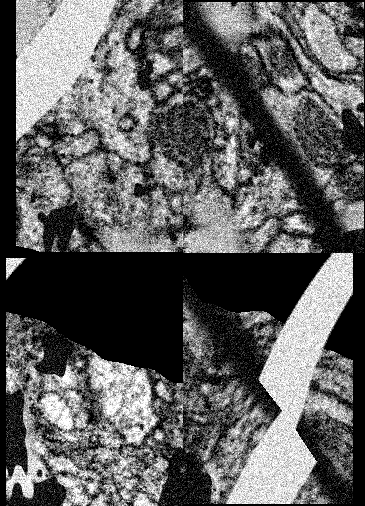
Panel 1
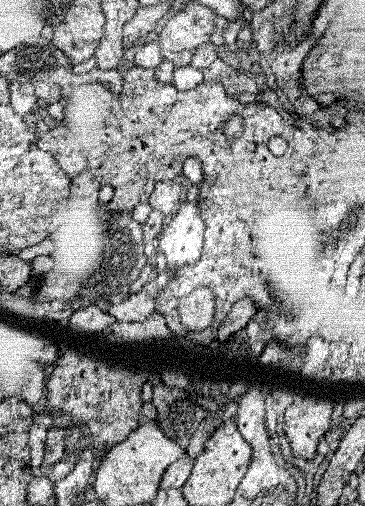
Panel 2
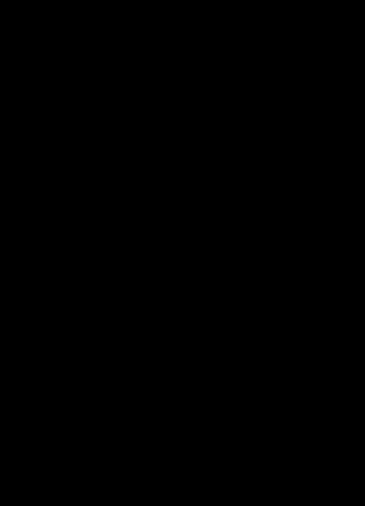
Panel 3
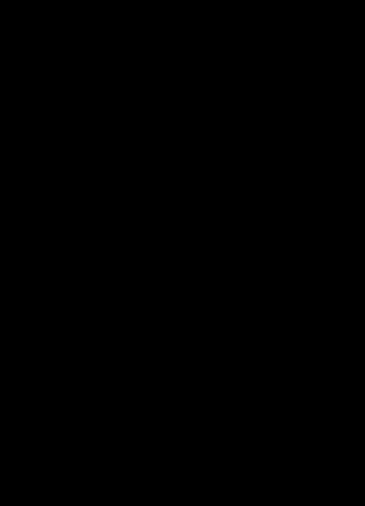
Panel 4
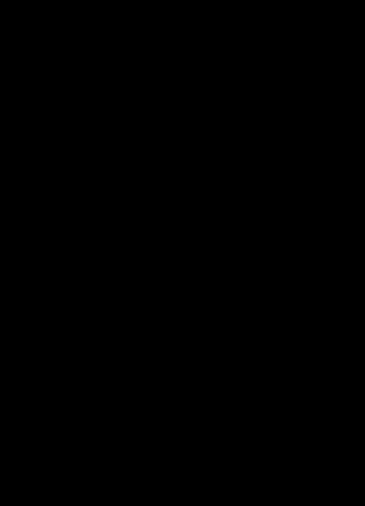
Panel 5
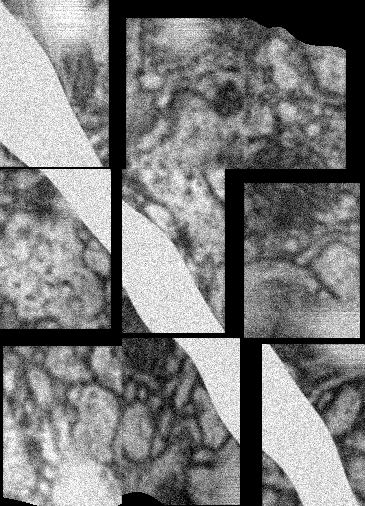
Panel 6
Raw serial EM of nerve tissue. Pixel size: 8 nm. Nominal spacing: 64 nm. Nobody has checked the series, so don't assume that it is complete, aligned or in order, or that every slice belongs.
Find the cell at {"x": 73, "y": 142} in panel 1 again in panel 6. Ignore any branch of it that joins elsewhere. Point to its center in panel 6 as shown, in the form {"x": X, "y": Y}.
{"x": 61, "y": 361}

